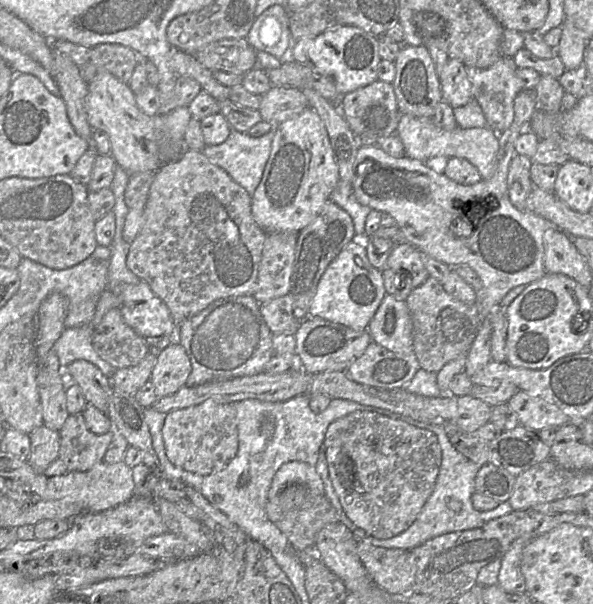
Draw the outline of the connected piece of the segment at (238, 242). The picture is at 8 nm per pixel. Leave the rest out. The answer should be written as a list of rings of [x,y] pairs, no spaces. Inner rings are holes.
[[[185,149],[179,159],[162,164],[155,172],[144,208],[144,225],[135,240],[130,244],[126,264],[140,279],[145,280],[152,291],[165,302],[177,329],[186,319],[198,314],[218,299],[240,295],[253,296],[257,285],[258,269],[267,233],[253,219],[251,200],[251,196],[246,189],[236,183],[224,169],[212,163],[202,151]]]

